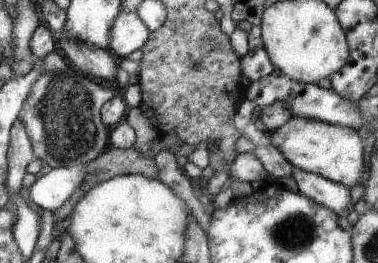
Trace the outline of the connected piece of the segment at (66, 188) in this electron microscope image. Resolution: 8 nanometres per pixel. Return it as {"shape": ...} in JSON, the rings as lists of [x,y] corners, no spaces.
{"shape":[[[57,167],[47,174],[41,174],[30,186],[29,201],[36,207],[55,212],[61,208],[85,182],[87,172],[80,167]]]}

